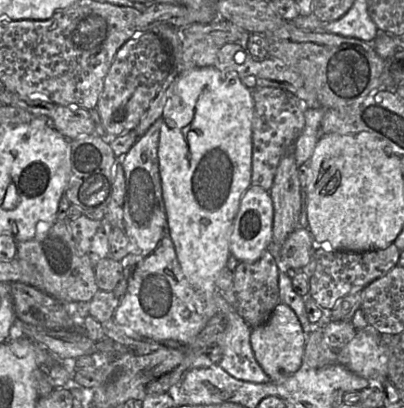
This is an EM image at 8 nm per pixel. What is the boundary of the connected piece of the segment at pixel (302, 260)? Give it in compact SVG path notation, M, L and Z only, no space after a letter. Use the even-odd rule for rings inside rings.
M298 227L289 234L280 250L279 272L285 272L288 268L302 269L312 258L315 241L307 228Z

